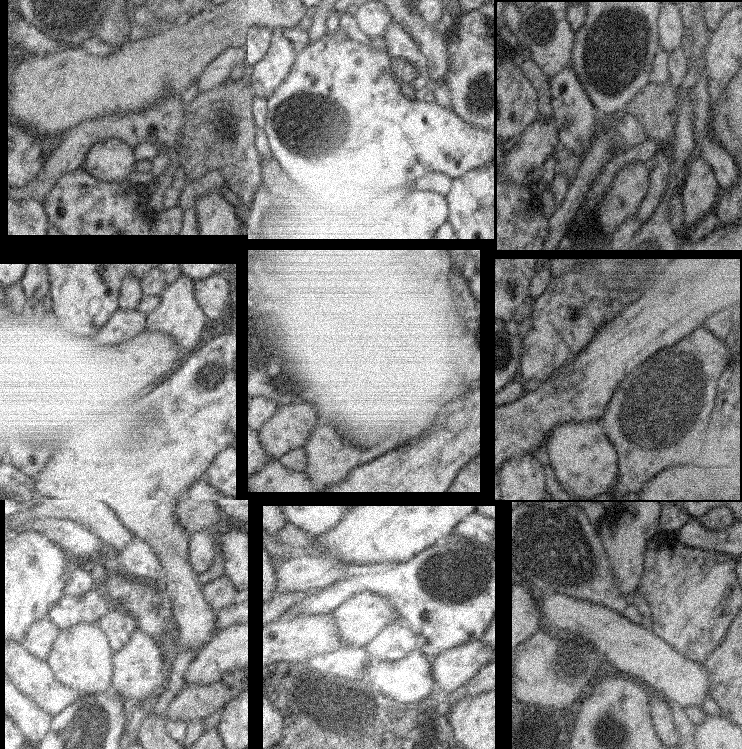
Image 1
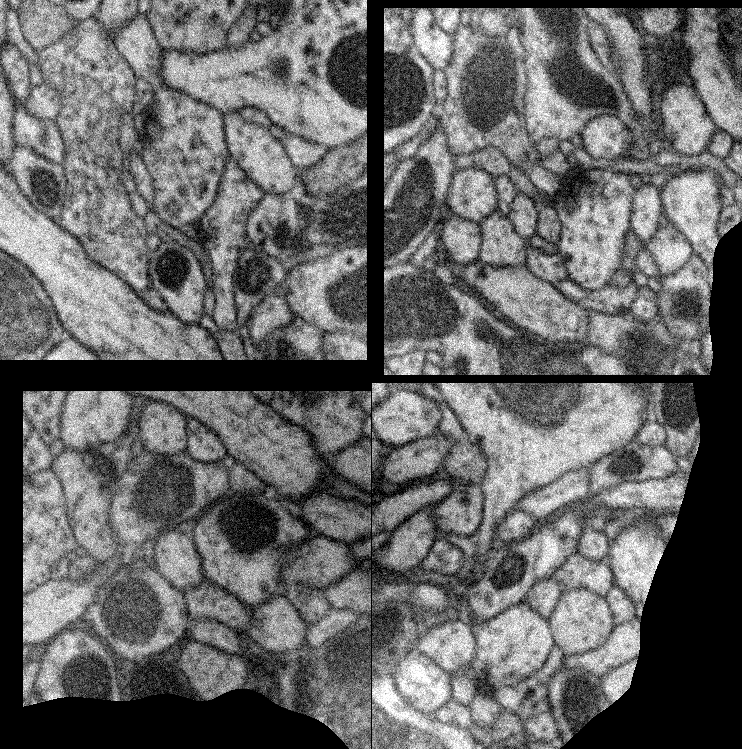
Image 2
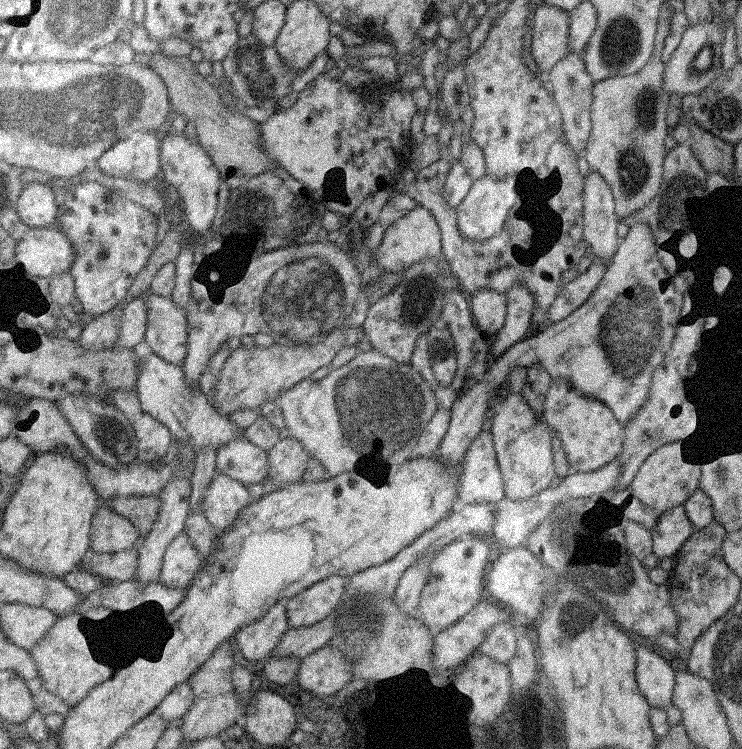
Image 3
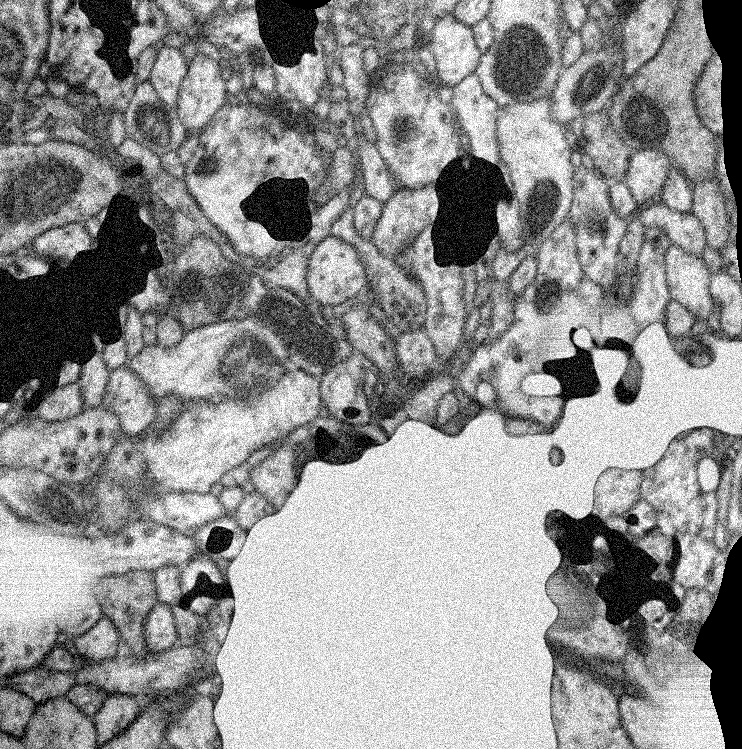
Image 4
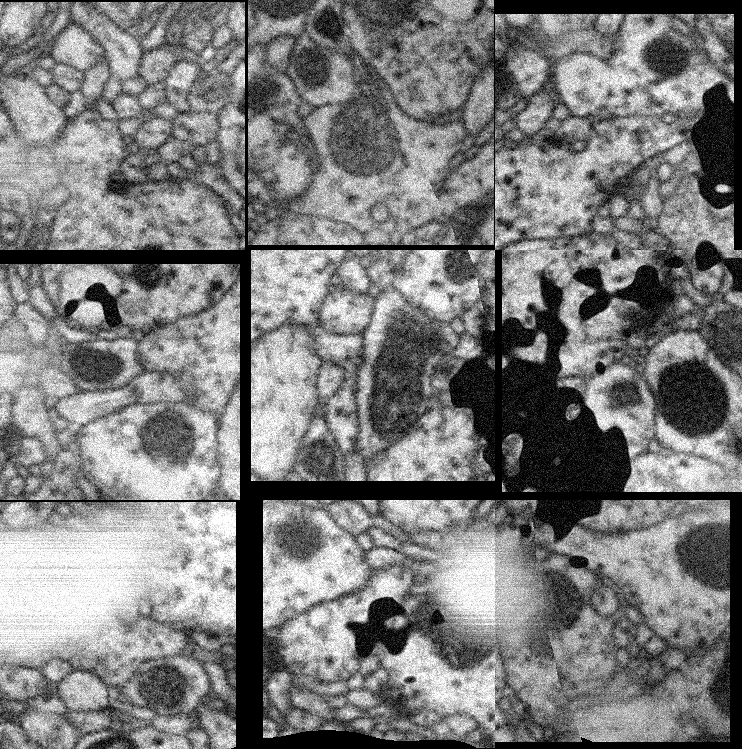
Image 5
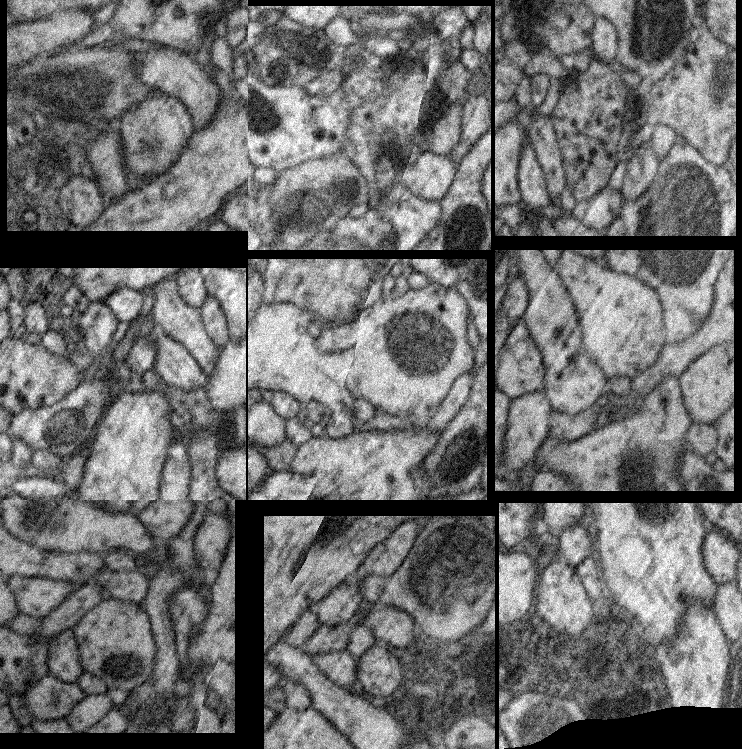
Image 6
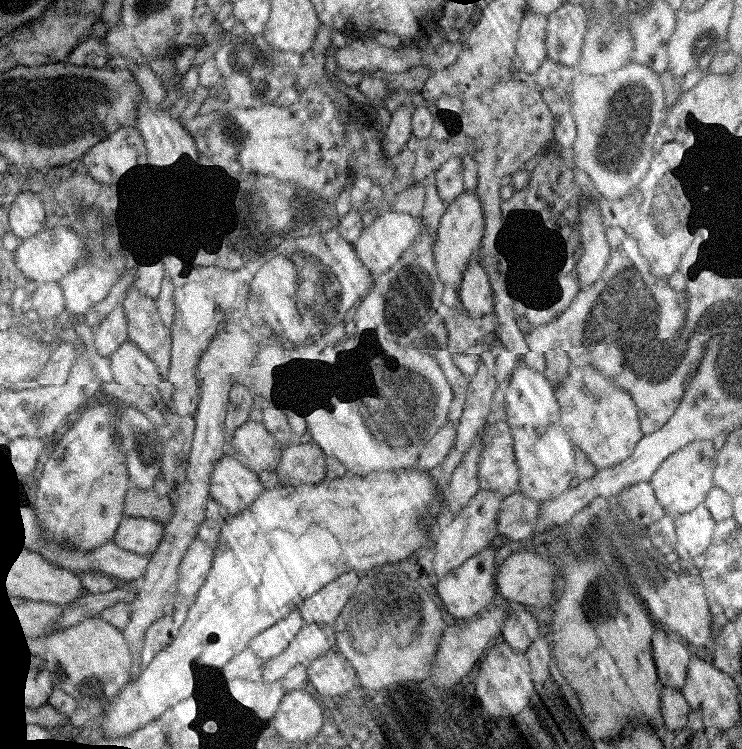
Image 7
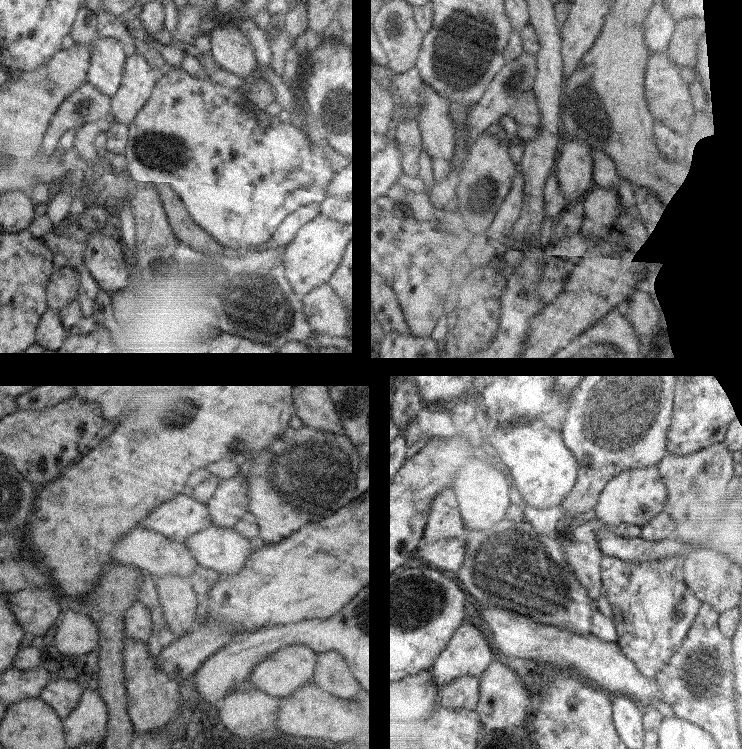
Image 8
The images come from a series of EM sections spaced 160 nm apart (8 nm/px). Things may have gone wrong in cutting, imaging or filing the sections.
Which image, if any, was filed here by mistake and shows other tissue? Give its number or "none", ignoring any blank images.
5

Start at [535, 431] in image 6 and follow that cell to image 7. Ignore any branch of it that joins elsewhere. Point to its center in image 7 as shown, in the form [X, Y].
[473, 530]

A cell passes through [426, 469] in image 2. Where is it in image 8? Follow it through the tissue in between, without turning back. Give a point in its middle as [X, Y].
[153, 553]

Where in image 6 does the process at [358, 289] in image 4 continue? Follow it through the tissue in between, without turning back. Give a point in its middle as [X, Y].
[431, 177]

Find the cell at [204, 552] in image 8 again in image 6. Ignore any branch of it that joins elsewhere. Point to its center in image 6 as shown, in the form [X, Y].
[264, 429]

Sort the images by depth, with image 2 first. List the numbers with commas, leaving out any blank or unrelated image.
2, 1, 8, 4, 3, 7, 6

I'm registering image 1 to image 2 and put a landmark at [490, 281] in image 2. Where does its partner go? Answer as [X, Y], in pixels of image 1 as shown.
[184, 340]

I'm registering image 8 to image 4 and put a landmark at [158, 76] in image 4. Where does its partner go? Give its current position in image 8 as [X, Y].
[100, 56]

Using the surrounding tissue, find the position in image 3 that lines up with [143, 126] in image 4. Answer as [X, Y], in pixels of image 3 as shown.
[234, 78]

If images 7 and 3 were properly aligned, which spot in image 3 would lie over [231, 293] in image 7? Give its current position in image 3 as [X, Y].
[249, 292]

